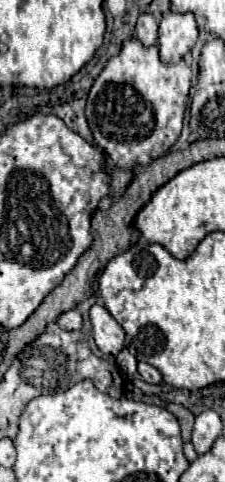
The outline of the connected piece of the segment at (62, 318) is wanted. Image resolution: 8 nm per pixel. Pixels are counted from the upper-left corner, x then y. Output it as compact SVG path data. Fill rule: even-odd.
M77 309L65 311L63 315L59 315L59 319L57 319L57 325L59 325L61 329L69 329L69 331L81 329L81 313L79 313Z

